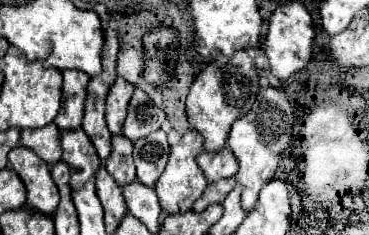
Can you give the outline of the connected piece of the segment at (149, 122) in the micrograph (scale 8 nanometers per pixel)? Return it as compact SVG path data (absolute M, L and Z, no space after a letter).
M136 89L128 105L128 117L122 129L124 137L128 137L130 141L148 137L152 131L160 129L162 121L164 121L164 111L158 109L142 89Z

